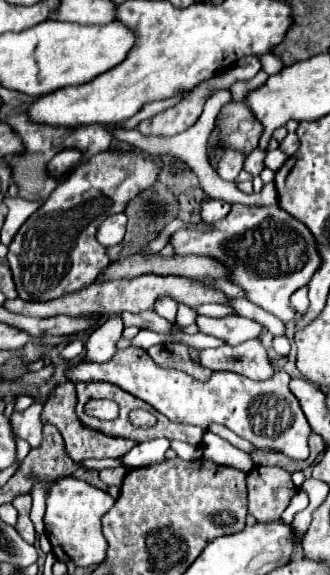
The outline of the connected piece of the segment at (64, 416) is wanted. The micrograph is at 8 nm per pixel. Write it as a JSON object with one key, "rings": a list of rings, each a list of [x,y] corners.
{"rings":[[[62,383],[62,385],[56,385],[50,393],[48,393],[48,401],[44,405],[44,411],[42,411],[42,421],[44,423],[52,423],[60,429],[64,441],[66,441],[66,453],[74,459],[74,461],[82,461],[82,459],[104,459],[104,457],[124,457],[128,451],[137,445],[136,442],[129,439],[122,439],[122,437],[110,437],[110,435],[104,435],[102,431],[96,431],[96,429],[90,429],[86,425],[82,425],[82,421],[78,419],[74,407],[76,407],[78,399],[76,399],[76,389],[74,385],[70,383]]]}

